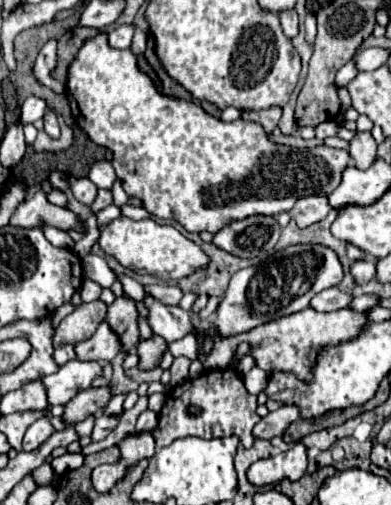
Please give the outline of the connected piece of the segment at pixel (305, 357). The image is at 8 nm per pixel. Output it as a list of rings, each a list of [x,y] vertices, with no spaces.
[[[307,308],[307,310],[301,310],[297,314],[279,318],[279,320],[269,322],[269,324],[263,324],[263,326],[259,326],[259,328],[247,332],[247,334],[221,338],[217,332],[213,332],[215,348],[213,348],[211,354],[201,358],[201,362],[203,362],[205,370],[223,370],[231,362],[233,348],[241,342],[249,342],[251,354],[257,360],[257,366],[263,368],[265,372],[291,370],[291,372],[295,372],[297,378],[309,380],[315,356],[323,346],[339,344],[343,340],[351,340],[365,326],[367,326],[367,320],[365,320],[363,312],[355,312],[355,310],[349,310],[349,308],[341,308],[341,310],[335,310],[335,312],[315,312],[313,308]]]

